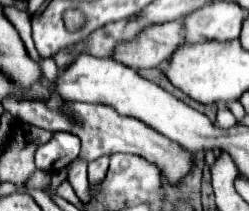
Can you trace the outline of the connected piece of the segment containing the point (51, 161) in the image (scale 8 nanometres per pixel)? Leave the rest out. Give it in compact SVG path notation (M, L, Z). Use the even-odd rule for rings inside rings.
M54 133L54 137L36 149L36 167L38 169L64 169L80 153L80 141L72 133Z

